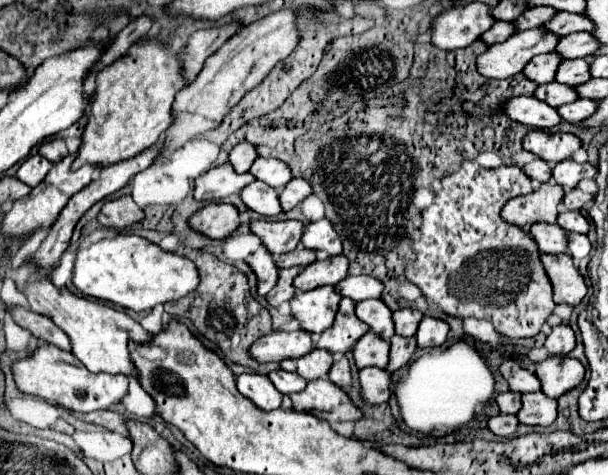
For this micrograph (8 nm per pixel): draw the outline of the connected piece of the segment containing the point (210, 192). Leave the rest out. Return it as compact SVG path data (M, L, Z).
M226 162L222 166L210 168L206 174L194 180L194 200L208 202L226 198L230 194L240 194L240 190L250 182L254 182L250 172L236 174L234 168Z

